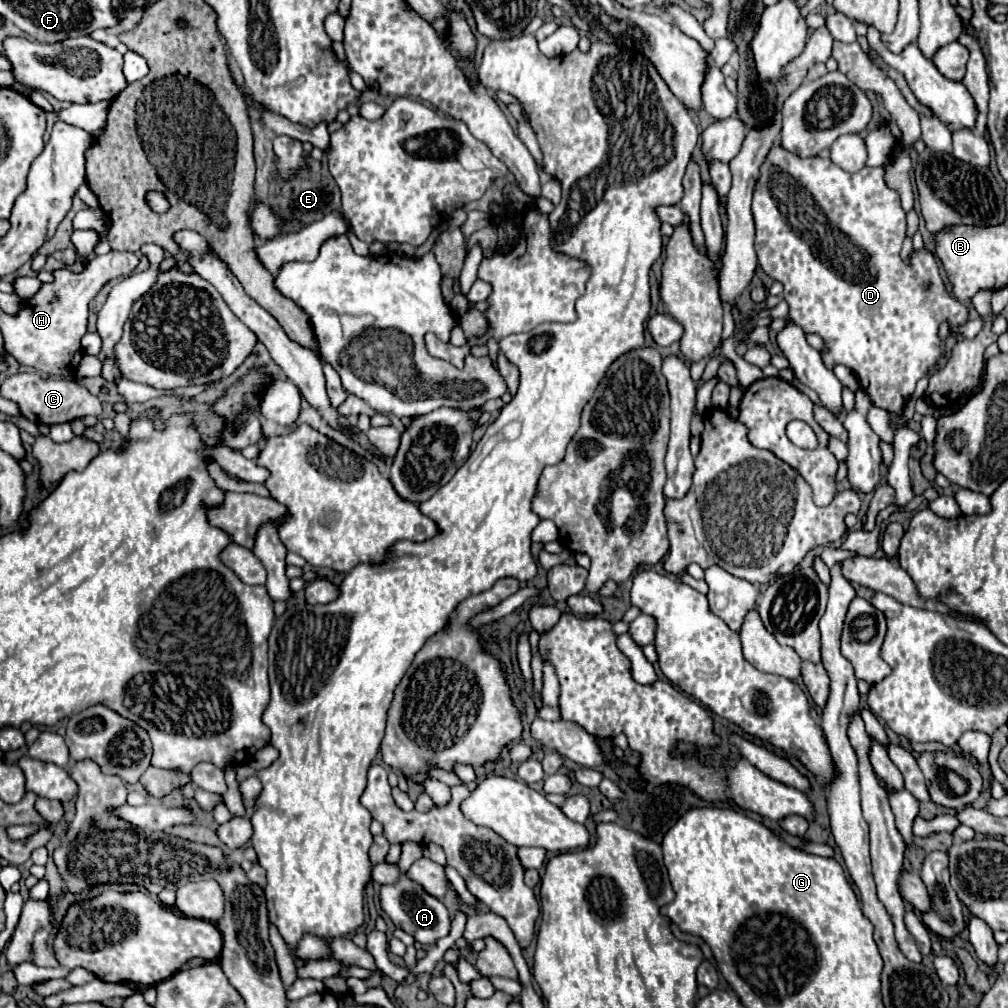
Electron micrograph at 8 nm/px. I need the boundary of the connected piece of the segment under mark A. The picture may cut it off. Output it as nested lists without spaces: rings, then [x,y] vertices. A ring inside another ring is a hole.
[[[404,843],[402,845],[402,855],[400,855],[400,877],[392,885],[382,885],[380,887],[380,905],[386,911],[386,915],[392,919],[392,923],[406,933],[410,933],[418,943],[422,945],[434,945],[440,937],[448,935],[450,931],[450,915],[446,907],[432,897],[430,893],[424,893],[416,881],[408,877],[408,867],[422,857],[422,847],[418,843]]]

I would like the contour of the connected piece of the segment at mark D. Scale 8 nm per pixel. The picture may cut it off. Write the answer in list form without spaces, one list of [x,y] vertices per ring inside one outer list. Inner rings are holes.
[[[772,145],[772,149],[768,151],[766,159],[760,165],[760,177],[756,181],[756,189],[754,189],[754,199],[752,199],[752,213],[754,213],[754,223],[756,223],[756,255],[758,255],[758,263],[762,265],[762,269],[776,281],[780,281],[784,285],[784,301],[790,307],[790,319],[794,323],[798,323],[806,333],[816,333],[824,339],[828,353],[822,353],[822,361],[828,369],[832,369],[836,363],[842,363],[846,367],[850,367],[858,377],[860,377],[860,385],[862,389],[870,395],[872,403],[876,407],[888,409],[892,413],[892,427],[896,429],[902,419],[900,419],[900,409],[904,407],[904,403],[908,401],[908,397],[914,393],[918,379],[928,371],[930,365],[936,363],[936,359],[940,357],[940,337],[938,337],[938,325],[948,319],[952,325],[964,323],[968,319],[968,309],[954,299],[952,295],[946,293],[944,283],[940,279],[938,273],[938,263],[934,259],[932,253],[922,251],[922,253],[912,253],[912,269],[908,265],[902,263],[900,259],[900,249],[902,249],[902,241],[904,241],[904,233],[906,233],[906,217],[904,211],[900,207],[900,195],[896,189],[888,187],[886,183],[886,167],[864,167],[858,173],[848,173],[844,169],[840,169],[838,165],[834,165],[830,159],[822,159],[822,157],[798,157],[794,153],[788,153],[782,145]],[[814,223],[828,223],[834,231],[828,231],[826,235],[820,233],[820,237],[814,241]],[[930,281],[932,287],[926,287],[924,283]]]

